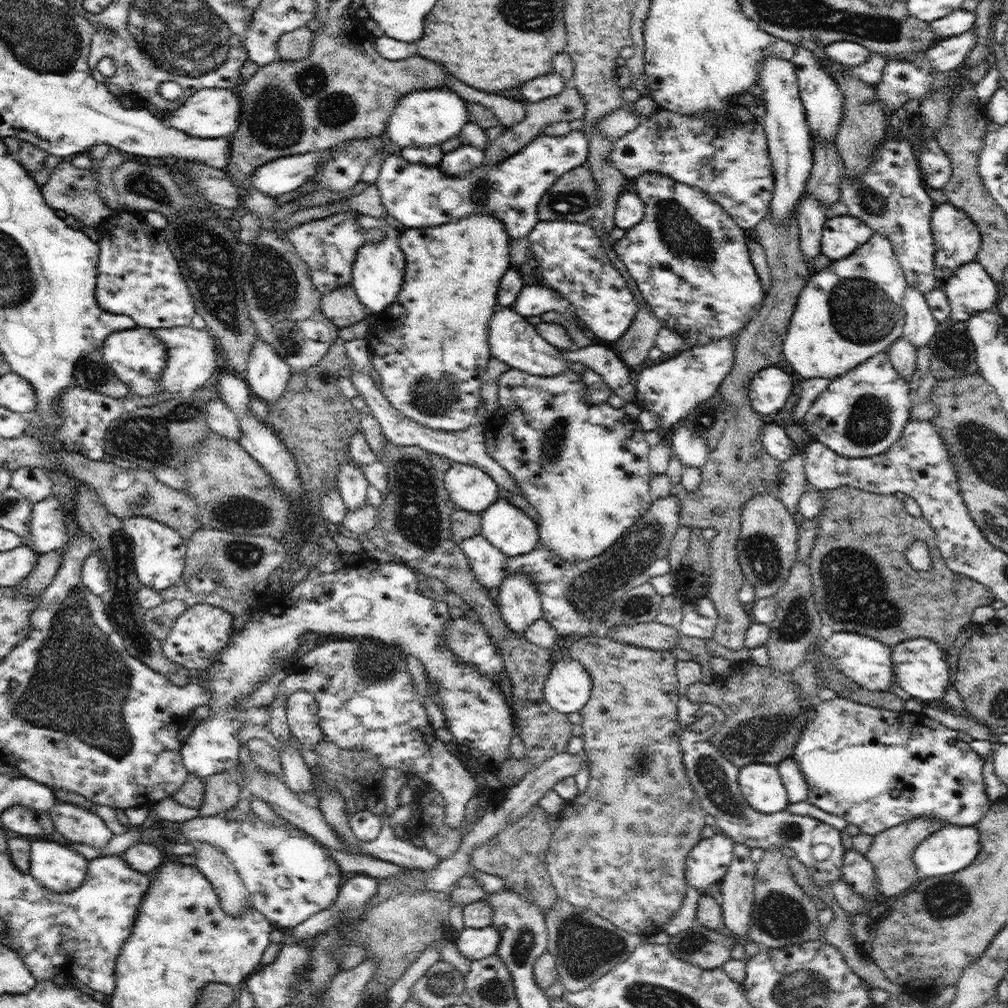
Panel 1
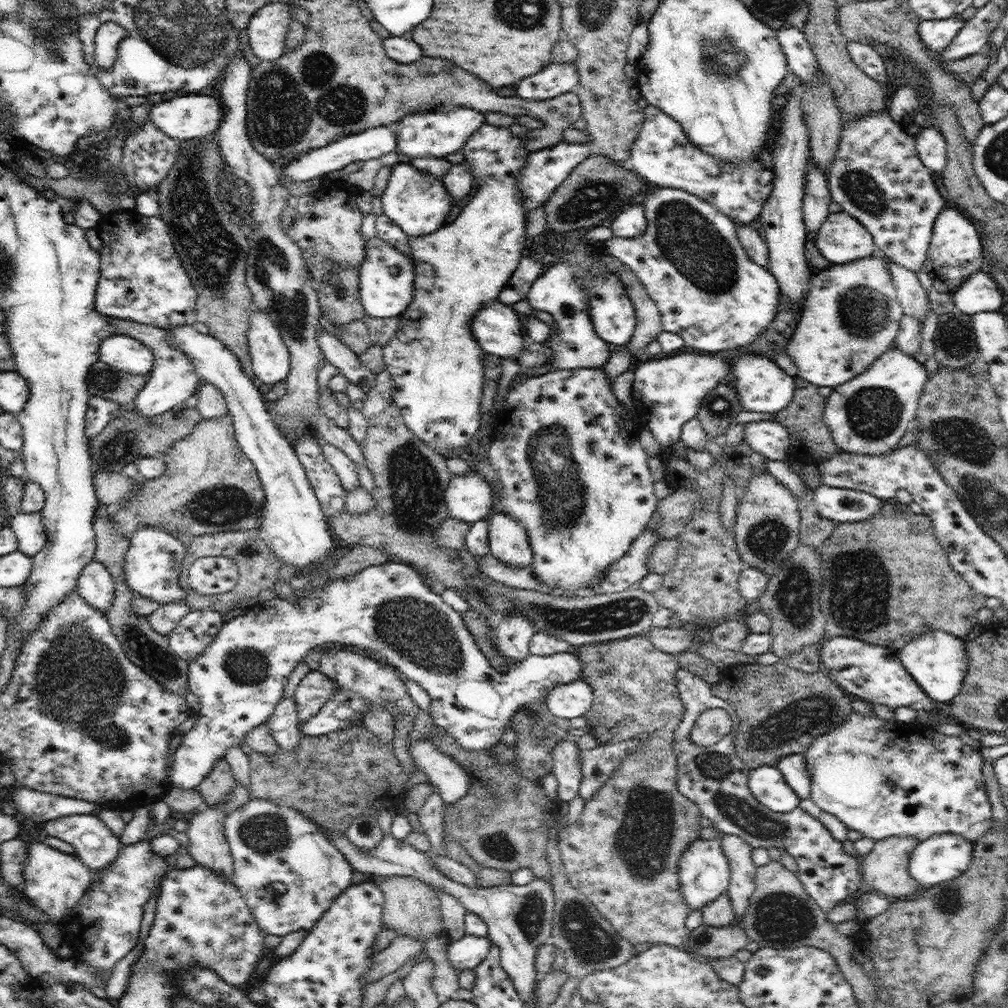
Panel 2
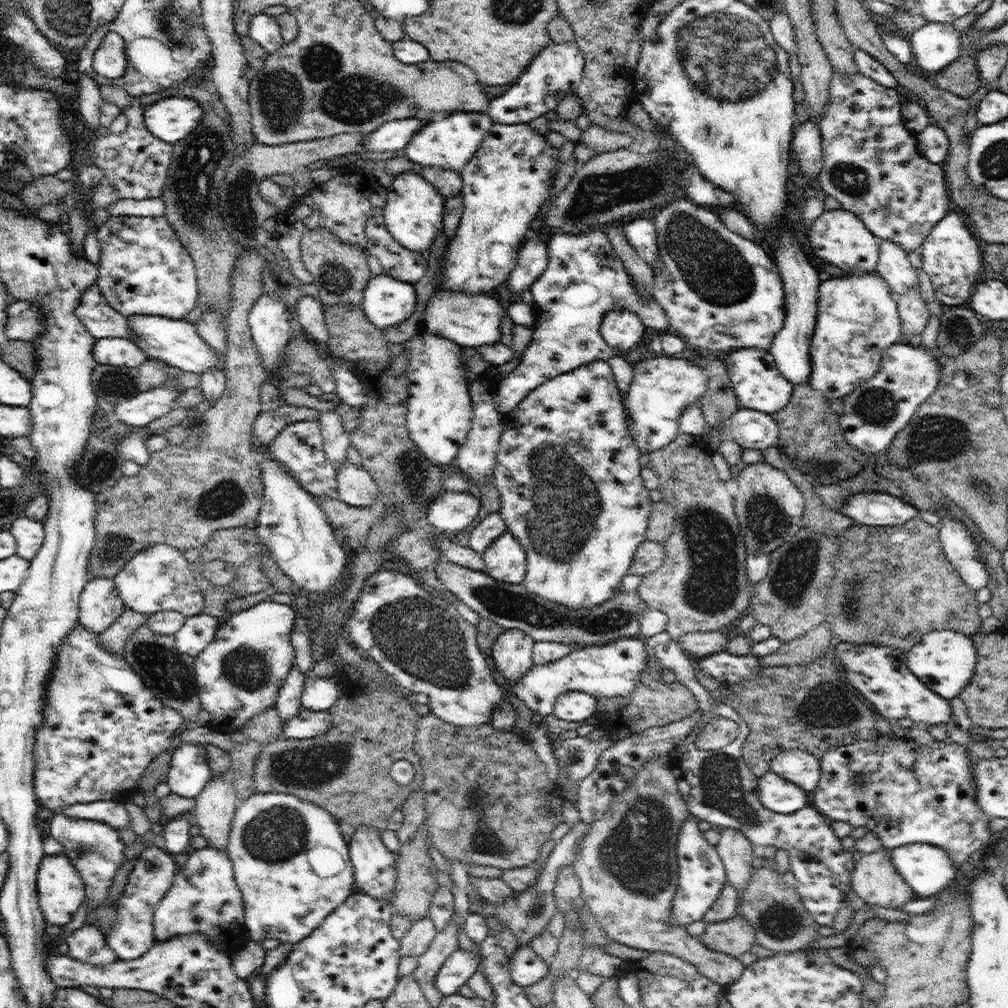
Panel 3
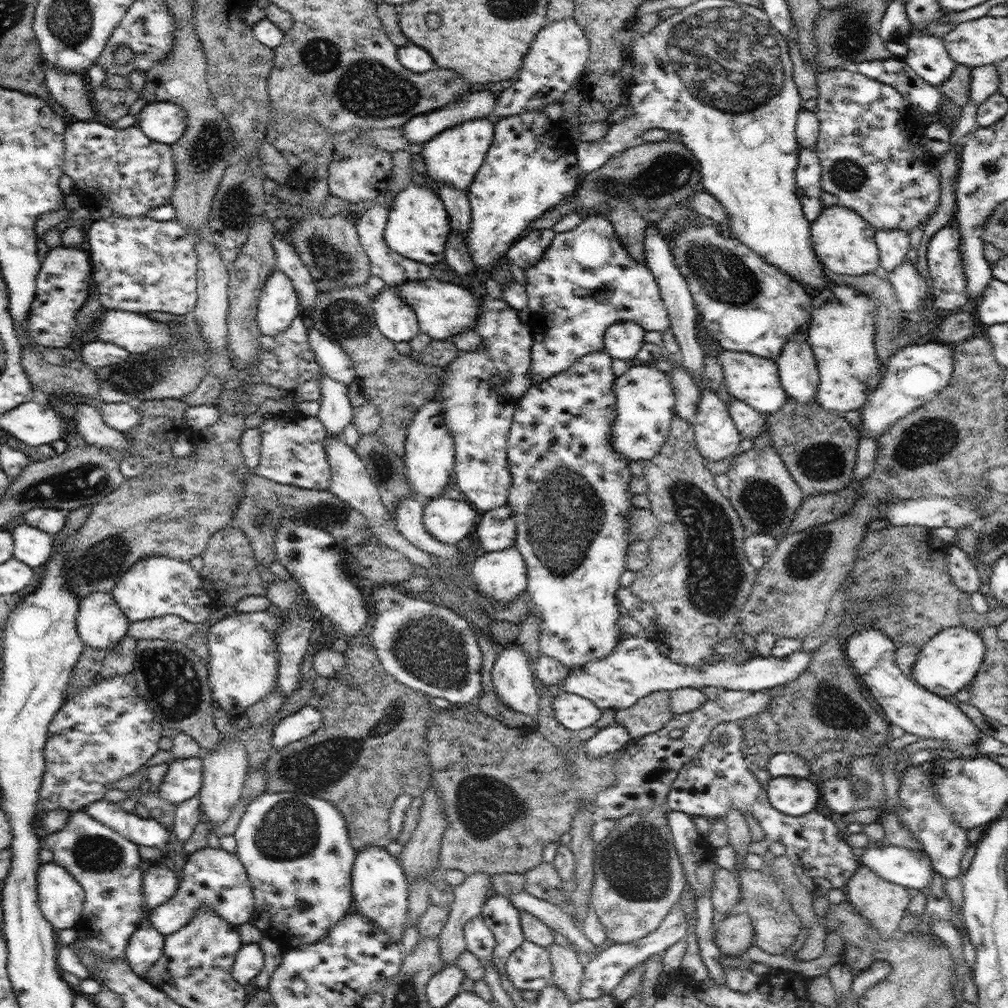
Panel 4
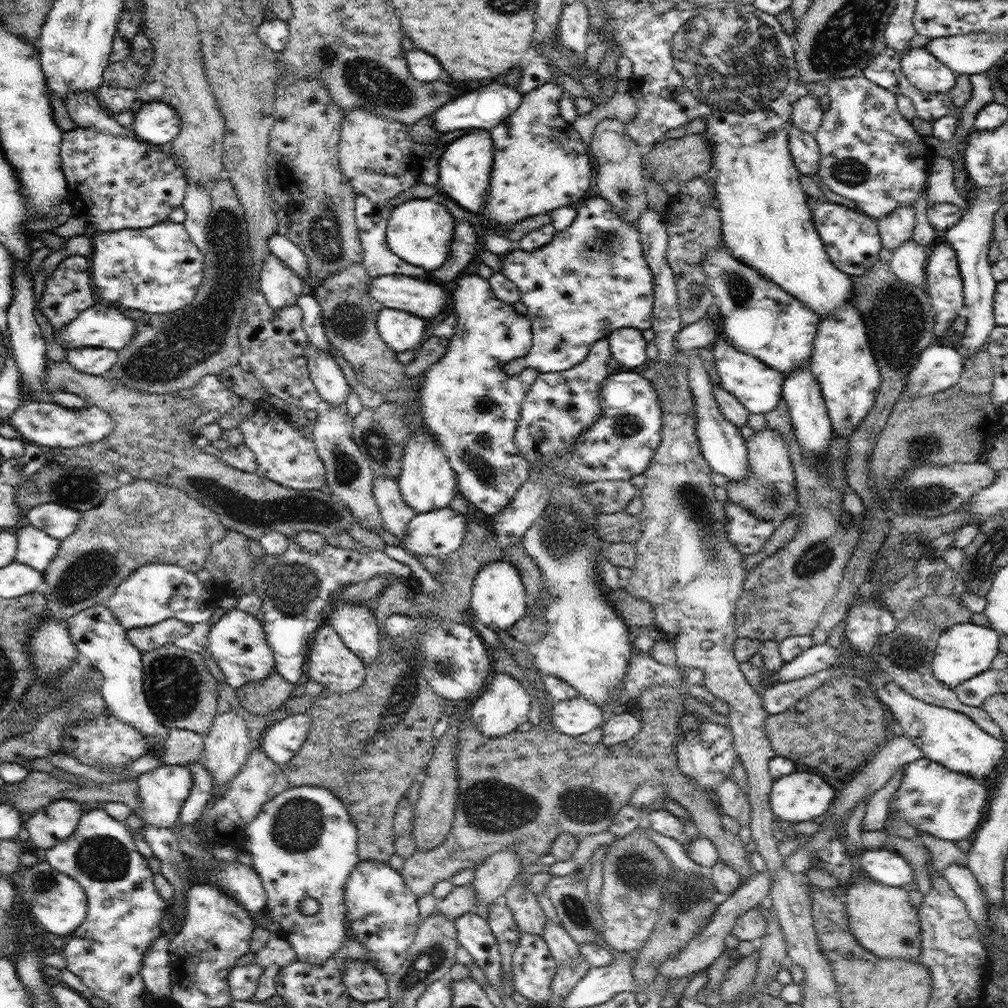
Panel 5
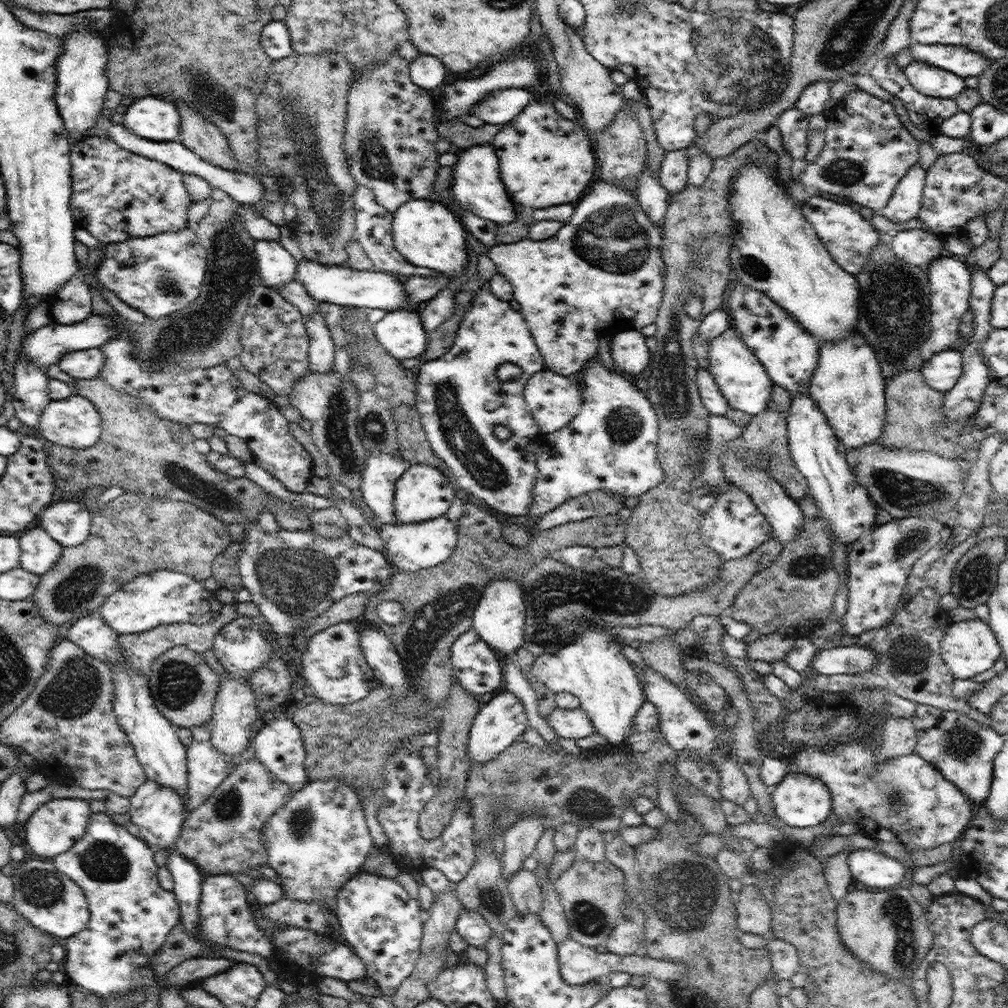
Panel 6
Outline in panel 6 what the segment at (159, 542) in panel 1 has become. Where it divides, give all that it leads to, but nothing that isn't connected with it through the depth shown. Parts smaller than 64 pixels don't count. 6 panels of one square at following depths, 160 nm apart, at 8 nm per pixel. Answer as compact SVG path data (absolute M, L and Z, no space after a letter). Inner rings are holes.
M152 570L140 574L116 590L98 609L108 627L119 635L142 633L159 625L189 623L206 625L216 619L223 605L214 591L206 590L204 582L174 570Z

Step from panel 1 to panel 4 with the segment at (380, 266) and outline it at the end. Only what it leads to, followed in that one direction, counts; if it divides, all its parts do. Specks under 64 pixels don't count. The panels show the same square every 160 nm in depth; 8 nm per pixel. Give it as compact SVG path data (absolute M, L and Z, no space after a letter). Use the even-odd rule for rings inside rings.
M387 286L373 299L374 320L380 332L392 342L410 342L421 332L416 313L408 306L399 295L395 287Z

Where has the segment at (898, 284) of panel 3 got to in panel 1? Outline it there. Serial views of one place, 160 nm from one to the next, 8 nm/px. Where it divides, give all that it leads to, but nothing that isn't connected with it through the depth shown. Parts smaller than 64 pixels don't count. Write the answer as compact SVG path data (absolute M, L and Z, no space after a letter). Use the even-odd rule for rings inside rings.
M907 285L903 296L905 325L902 337L907 338L917 350L935 335L939 322L926 303L926 295L912 285Z

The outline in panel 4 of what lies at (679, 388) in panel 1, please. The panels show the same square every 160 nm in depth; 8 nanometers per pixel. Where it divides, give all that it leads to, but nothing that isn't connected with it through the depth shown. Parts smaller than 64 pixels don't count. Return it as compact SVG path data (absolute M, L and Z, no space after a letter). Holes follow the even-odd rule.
M634 365L616 378L616 418L611 430L611 441L623 460L646 462L654 458L665 445L675 410L675 396L670 373L651 365Z

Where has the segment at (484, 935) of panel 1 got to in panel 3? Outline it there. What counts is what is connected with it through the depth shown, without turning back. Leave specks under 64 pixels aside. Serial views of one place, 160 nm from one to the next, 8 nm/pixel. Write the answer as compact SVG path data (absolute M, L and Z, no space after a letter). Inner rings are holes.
M459 948L454 954L441 964L436 973L434 986L442 995L453 995L460 986L467 984L474 972L479 970L479 950L462 950Z

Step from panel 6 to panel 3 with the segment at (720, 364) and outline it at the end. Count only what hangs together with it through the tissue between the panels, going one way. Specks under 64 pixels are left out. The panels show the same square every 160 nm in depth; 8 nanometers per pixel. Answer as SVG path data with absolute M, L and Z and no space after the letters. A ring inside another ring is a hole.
M755 347L738 349L728 356L725 364L741 407L772 414L782 410L788 404L794 384L780 374L773 356L768 350L756 349Z

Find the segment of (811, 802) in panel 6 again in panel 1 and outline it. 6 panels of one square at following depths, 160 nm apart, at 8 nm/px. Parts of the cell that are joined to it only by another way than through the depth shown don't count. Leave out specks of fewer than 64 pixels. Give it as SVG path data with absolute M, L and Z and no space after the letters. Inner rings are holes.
M748 764L739 769L738 782L743 797L763 813L784 811L791 803L778 769L767 764Z

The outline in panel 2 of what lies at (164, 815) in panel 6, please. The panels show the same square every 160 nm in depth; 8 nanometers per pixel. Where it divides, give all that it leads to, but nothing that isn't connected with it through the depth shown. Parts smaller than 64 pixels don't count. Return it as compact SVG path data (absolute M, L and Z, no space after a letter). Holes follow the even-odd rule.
M390 559L384 564L369 566L352 577L330 581L326 587L314 589L312 593L306 590L299 592L295 602L275 597L264 603L258 602L242 615L226 619L212 644L189 663L189 689L198 697L200 711L196 726L181 737L180 745L173 754L169 772L171 787L184 790L198 788L228 748L236 747L244 741L246 734L270 719L284 696L290 672L310 649L326 643L339 643L366 652L399 670L404 680L417 682L431 697L429 713L434 724L468 750L490 749L500 743L506 726L521 706L539 700L545 703L548 693L555 686L570 684L584 677L580 658L569 651L546 657L530 654L524 661L511 665L506 673L494 669L476 646L474 637L466 628L463 614L434 594L420 571L400 560Z

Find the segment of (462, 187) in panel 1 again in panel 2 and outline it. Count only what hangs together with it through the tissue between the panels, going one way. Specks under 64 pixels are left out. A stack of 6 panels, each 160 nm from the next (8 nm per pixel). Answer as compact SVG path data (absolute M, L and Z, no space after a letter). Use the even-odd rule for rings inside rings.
M561 141L554 147L546 147L542 150L529 153L528 163L522 167L522 171L518 175L518 185L521 190L526 216L532 209L544 205L551 197L551 194L554 194L558 186L568 179L570 173L587 160L591 151L589 145L588 143ZM402 158L392 166L387 187L381 194L383 213L410 237L422 237L444 226L453 204L443 182L427 171L416 169Z

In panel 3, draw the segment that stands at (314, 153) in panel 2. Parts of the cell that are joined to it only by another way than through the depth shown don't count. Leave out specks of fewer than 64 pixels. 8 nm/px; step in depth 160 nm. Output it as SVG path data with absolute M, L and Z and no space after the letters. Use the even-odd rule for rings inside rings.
M412 119L392 120L382 124L376 131L366 135L363 152L388 152L402 150L410 143L420 127L427 121Z

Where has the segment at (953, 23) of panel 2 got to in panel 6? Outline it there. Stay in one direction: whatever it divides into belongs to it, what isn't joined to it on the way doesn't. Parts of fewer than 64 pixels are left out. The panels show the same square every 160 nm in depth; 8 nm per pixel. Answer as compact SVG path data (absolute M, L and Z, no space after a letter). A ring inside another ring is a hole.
M913 60L903 71L908 82L926 96L954 99L967 87L957 74L919 60Z

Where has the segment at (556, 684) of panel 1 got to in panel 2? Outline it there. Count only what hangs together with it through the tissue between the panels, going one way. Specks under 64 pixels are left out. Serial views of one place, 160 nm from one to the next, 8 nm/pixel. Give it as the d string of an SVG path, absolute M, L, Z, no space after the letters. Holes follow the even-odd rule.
M582 678L555 686L545 700L553 716L566 719L584 717L592 708L592 703L593 690Z

